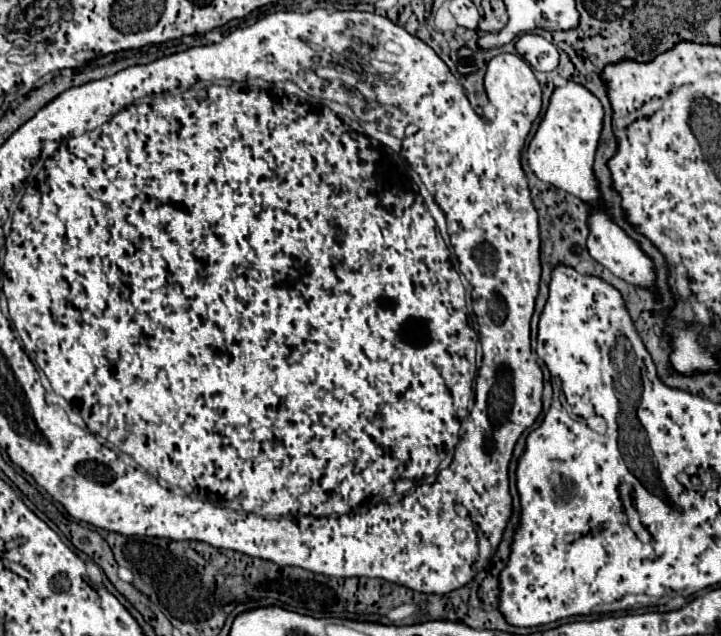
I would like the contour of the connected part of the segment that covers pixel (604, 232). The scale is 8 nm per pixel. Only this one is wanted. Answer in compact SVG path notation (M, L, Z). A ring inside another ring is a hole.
M594 211L588 219L590 223L590 235L588 235L588 251L590 255L604 265L606 269L610 269L616 277L634 283L634 285L642 285L642 287L652 287L654 283L654 271L652 271L652 261L640 251L638 243L634 243L618 225L614 225L610 221L610 217L602 211Z

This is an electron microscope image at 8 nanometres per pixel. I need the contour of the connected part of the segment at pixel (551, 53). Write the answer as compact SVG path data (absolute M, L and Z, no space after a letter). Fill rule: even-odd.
M524 33L516 39L518 55L526 57L530 67L538 71L552 71L558 67L558 51L556 47L536 33Z

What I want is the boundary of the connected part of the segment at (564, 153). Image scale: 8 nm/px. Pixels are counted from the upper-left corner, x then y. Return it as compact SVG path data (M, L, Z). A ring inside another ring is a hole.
M568 81L564 87L554 89L550 107L528 145L528 165L534 175L540 181L560 187L586 203L594 203L598 199L598 183L592 173L592 163L602 131L602 117L604 111L600 101L582 85Z

